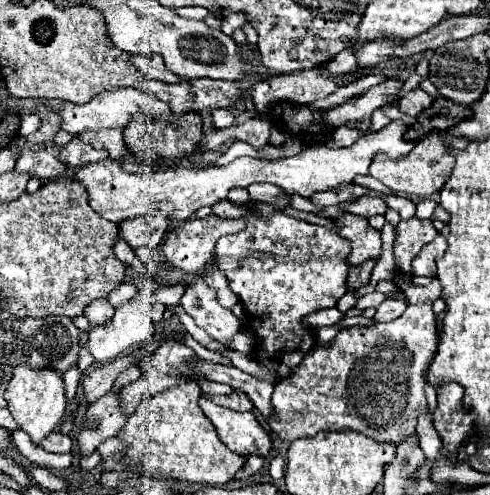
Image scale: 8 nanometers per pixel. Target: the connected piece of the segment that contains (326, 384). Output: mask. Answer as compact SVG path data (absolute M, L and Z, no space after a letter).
M436 278L428 286L406 286L404 294L410 304L400 318L388 324L342 328L328 346L312 348L292 376L274 384L272 416L268 418L272 432L284 442L294 442L298 438L316 436L322 430L354 430L360 434L364 432L364 436L374 438L376 442L388 442L394 446L414 436L418 416L428 412L428 400L424 394L426 370L436 354L440 338L432 302L440 298L440 292L442 286Z

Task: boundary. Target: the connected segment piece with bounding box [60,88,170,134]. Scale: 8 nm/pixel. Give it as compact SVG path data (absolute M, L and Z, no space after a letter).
M120 88L112 92L104 92L96 96L92 102L78 106L72 102L64 102L60 116L62 116L62 130L70 134L82 134L84 130L108 130L108 128L126 128L126 124L136 114L170 114L170 106L166 102L160 102L158 98L146 96L144 92L136 88Z

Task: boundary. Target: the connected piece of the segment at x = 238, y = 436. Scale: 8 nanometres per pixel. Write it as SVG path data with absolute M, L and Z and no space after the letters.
M206 394L198 400L200 408L208 416L208 420L216 426L222 442L236 454L262 454L268 456L272 442L264 432L254 412L234 412L220 404L214 404Z

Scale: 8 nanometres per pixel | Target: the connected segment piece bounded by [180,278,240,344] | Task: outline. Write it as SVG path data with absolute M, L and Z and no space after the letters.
M196 278L192 284L188 284L180 304L202 330L222 344L230 344L240 332L240 320L218 304L216 290L210 288L202 278Z

